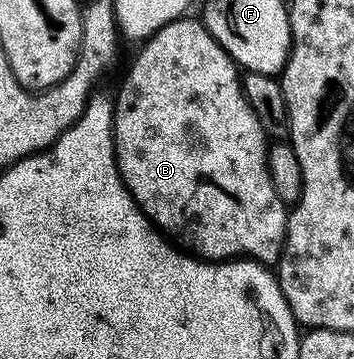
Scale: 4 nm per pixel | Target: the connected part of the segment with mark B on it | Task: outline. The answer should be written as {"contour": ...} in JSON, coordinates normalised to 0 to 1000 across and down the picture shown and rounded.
{"contour":[[[517,47],[463,70],[427,109],[410,111],[390,142],[390,156],[367,175],[345,234],[333,242],[333,265],[322,279],[322,448],[333,460],[333,487],[347,515],[367,532],[367,546],[390,563],[390,579],[412,596],[412,607],[435,624],[449,646],[466,649],[506,691],[523,694],[540,713],[568,716],[582,727],[650,727],[664,716],[692,716],[743,738],[782,735],[797,710],[797,677],[808,669],[811,568],[780,549],[768,526],[768,504],[751,457],[757,384],[740,362],[737,337],[684,248],[675,189],[644,145],[596,100],[579,64],[556,50]]]}

